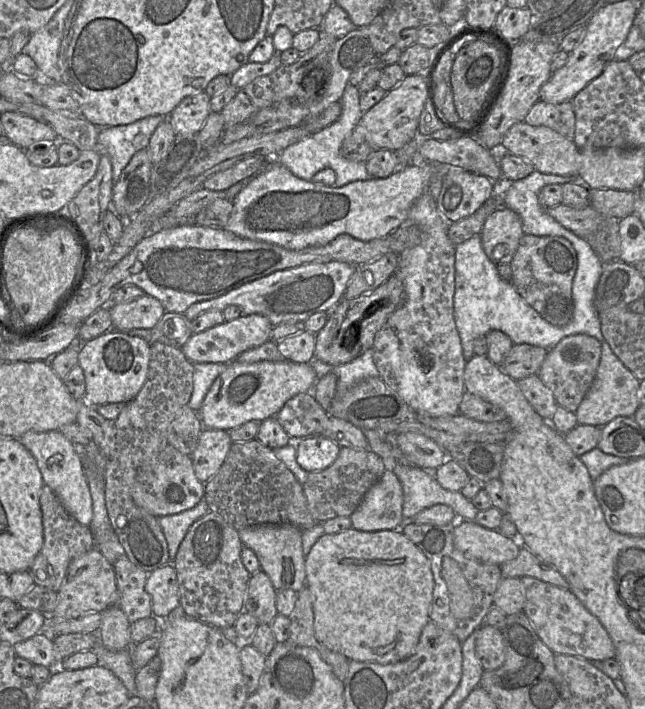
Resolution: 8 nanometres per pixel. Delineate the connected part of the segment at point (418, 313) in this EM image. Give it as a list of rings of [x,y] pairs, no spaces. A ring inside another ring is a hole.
[[[426,191],[415,201],[404,224],[418,225],[423,232],[423,241],[398,255],[398,269],[394,275],[404,285],[406,301],[376,333],[372,347],[374,363],[379,377],[412,409],[432,417],[454,416],[459,413],[459,404],[465,392],[463,377],[466,360],[454,321],[456,247],[448,237],[451,223],[439,211],[436,199]]]

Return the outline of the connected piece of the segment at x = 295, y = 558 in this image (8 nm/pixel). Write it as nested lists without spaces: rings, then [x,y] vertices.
[[[289,524],[258,525],[240,530],[238,535],[243,545],[254,551],[261,570],[269,576],[276,590],[291,589],[298,592],[306,586],[301,529]]]

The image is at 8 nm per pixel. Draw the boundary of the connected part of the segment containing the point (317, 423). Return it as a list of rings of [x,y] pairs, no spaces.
[[[307,392],[289,399],[276,415],[291,438],[319,435],[329,417],[315,397]]]

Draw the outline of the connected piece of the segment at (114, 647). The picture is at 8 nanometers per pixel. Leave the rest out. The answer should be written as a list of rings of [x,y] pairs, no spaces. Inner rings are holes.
[[[113,605],[101,613],[101,626],[98,631],[99,640],[111,651],[129,650],[133,643],[130,636],[130,622],[124,612]]]

